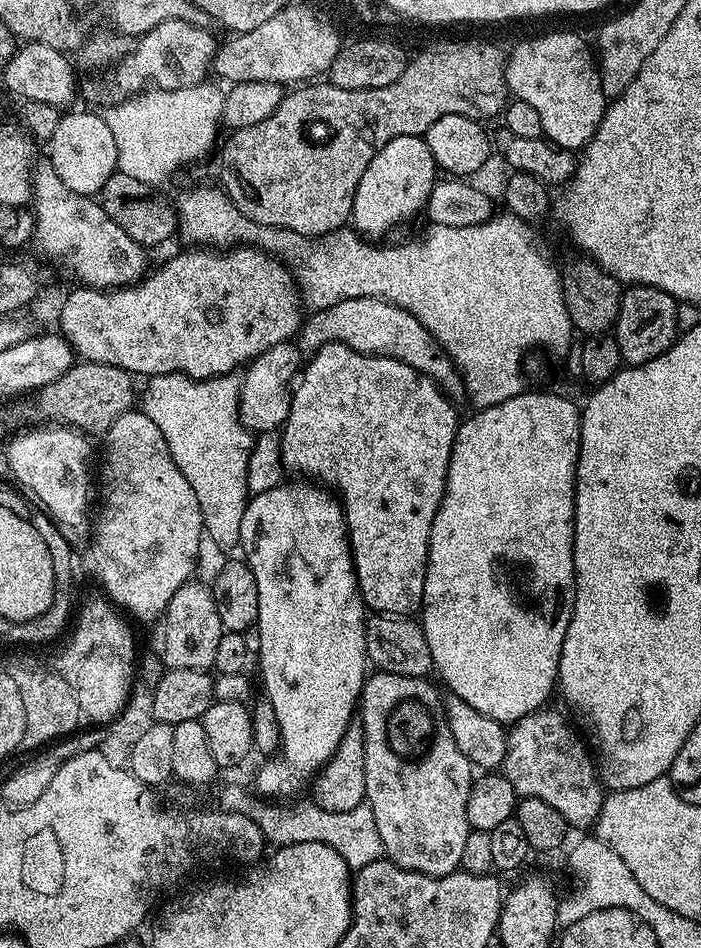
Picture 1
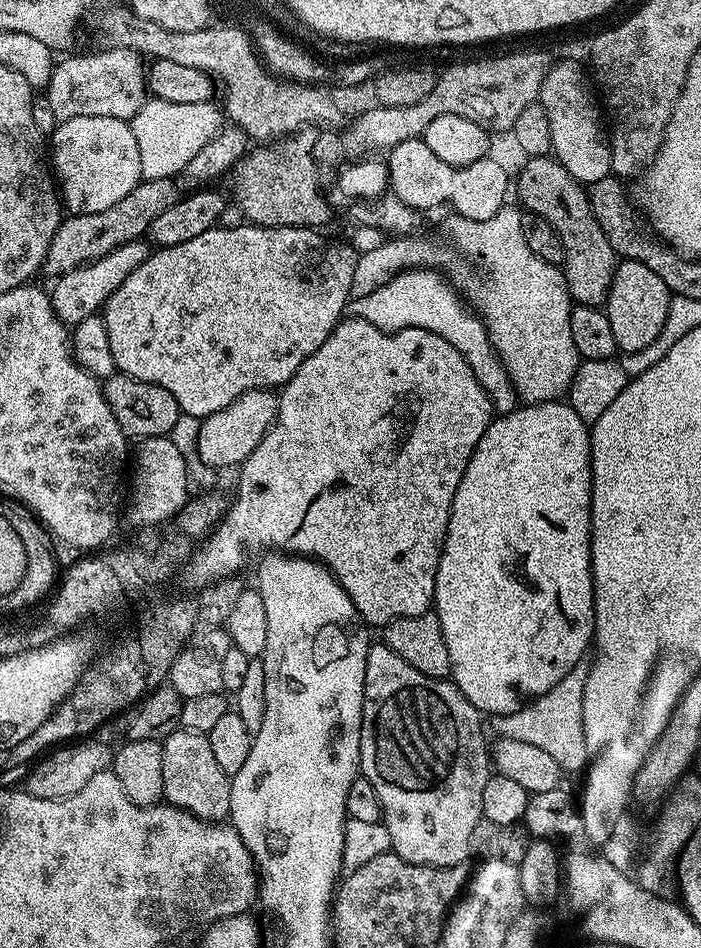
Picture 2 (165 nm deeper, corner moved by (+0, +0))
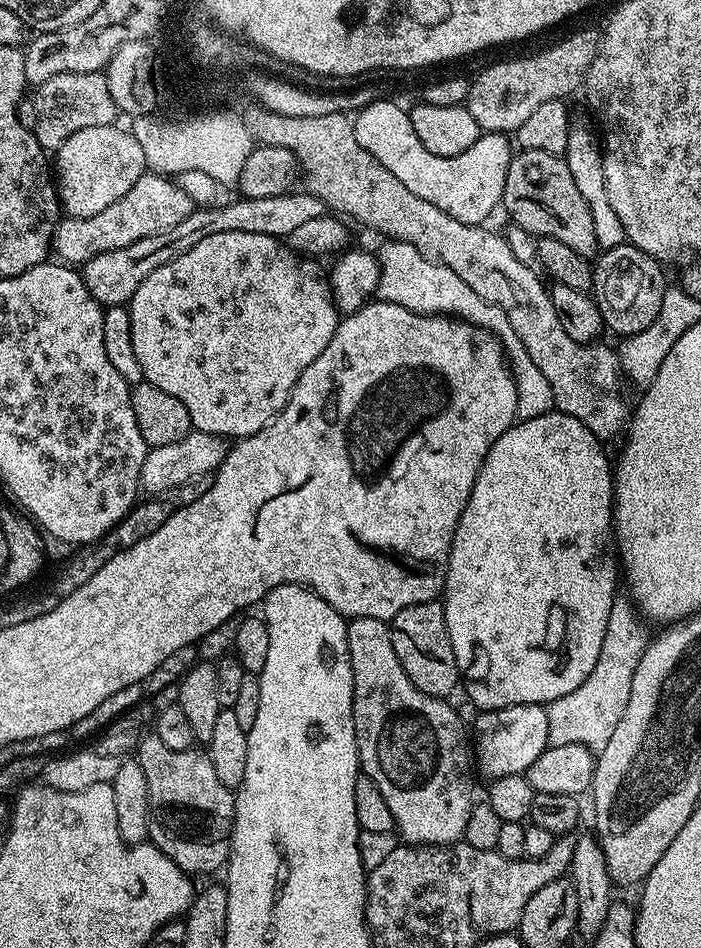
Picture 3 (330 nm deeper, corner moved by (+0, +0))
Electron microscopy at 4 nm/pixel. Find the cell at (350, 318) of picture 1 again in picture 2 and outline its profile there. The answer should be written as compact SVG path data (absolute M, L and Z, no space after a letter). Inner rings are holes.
M431 267L407 268L390 278L390 282L378 286L378 290L371 294L352 296L346 309L347 315L353 320L370 322L370 326L378 326L378 330L383 332L417 328L430 330L430 334L438 334L438 338L446 338L446 342L450 342L450 346L454 346L454 350L466 358L466 366L474 370L478 386L482 386L490 398L493 413L496 416L510 414L518 407L518 397L506 366L490 342L486 326L466 303L463 295L448 285L447 278L432 271L436 270Z

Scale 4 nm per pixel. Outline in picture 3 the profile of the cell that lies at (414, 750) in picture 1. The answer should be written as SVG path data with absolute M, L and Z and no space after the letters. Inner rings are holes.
M358 618L357 620L349 619L347 625L348 649L350 650L350 662L352 663L352 717L354 718L356 745L358 746L363 775L369 776L374 782L374 786L378 786L382 798L386 798L386 803L390 806L390 814L394 814L395 831L403 843L455 844L463 837L466 822L470 818L470 810L474 803L474 797L472 797L474 756L470 751L470 736L466 731L466 726L459 720L455 707L447 699L422 694L422 690L418 690L418 686L414 686L414 682L410 682L410 678L406 678L406 670L402 670L402 662L398 662L398 654L394 654L394 646L390 642L392 629L385 621L378 618Z

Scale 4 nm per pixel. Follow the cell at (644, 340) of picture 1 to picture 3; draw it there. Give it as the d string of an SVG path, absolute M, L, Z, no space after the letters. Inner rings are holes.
M627 242L601 251L595 257L590 292L598 310L602 310L604 326L609 333L617 332L620 338L633 336L646 330L646 326L658 318L666 287L664 272L660 268L663 268L661 261Z

